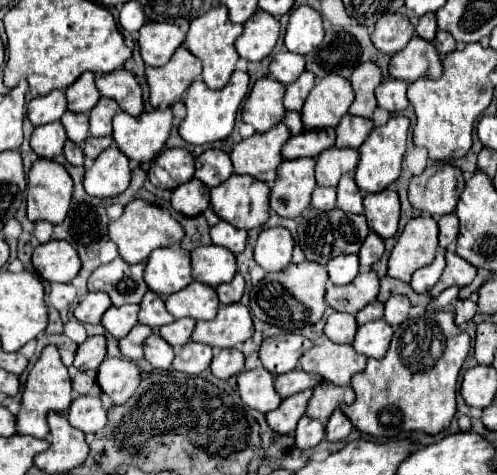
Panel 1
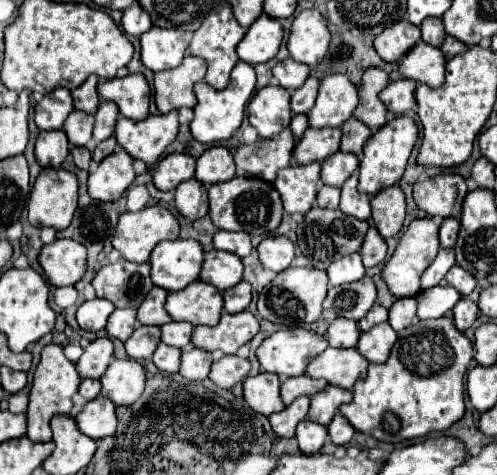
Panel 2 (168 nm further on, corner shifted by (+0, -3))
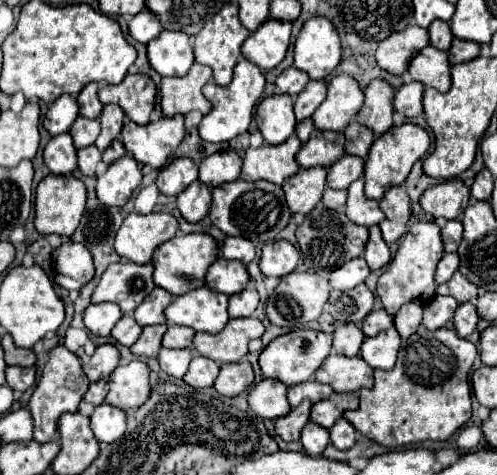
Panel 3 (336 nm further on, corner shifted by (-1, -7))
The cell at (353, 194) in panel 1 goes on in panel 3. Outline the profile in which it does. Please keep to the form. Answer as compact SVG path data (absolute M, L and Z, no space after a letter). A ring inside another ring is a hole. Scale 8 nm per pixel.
M363 178L355 180L349 186L347 192L349 192L349 198L347 198L347 204L345 204L345 214L347 214L347 218L351 222L369 228L373 224L379 224L385 218L385 214L379 208L379 202L365 198L365 194L363 194Z

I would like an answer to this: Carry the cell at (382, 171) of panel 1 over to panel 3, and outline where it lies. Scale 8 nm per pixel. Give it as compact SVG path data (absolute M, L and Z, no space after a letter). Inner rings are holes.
M411 122L393 126L385 134L377 136L377 140L373 142L373 146L367 154L367 160L365 160L365 196L373 198L373 200L381 200L383 194L391 186L399 186L401 182L405 182L413 164L419 158L423 158L425 152L429 150L429 144L431 144L429 134L421 126L411 124Z

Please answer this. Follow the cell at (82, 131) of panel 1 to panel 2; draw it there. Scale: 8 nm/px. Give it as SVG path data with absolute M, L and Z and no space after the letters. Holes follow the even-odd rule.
M74 110L66 122L64 122L64 132L68 134L70 144L74 146L86 146L92 140L92 126L94 126L94 116Z

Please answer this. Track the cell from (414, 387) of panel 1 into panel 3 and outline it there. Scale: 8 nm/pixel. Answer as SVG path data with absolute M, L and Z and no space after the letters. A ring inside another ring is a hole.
M421 326L409 340L403 340L393 370L375 370L373 388L371 390L361 388L359 408L353 412L345 412L343 416L355 426L357 432L387 448L399 448L407 444L425 442L425 440L441 440L441 442L449 440L471 418L469 370L475 362L475 356L477 356L477 348L473 346L473 342L459 338L455 330L439 328L431 332Z

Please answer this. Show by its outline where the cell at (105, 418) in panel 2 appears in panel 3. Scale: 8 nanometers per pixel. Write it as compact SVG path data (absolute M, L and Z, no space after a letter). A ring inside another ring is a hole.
M101 404L101 408L95 408L91 414L91 428L99 442L115 442L125 434L127 416L121 408Z

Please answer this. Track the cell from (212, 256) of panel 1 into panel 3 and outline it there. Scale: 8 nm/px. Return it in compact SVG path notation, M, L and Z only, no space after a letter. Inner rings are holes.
M217 258L217 262L207 272L207 286L227 296L243 292L247 284L249 284L249 272L245 264L237 260Z

